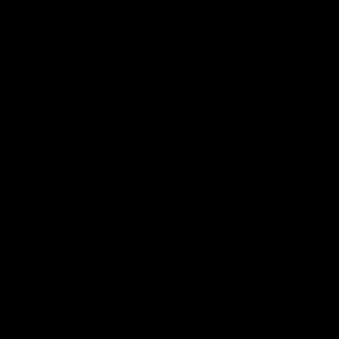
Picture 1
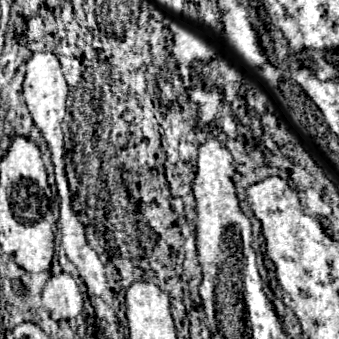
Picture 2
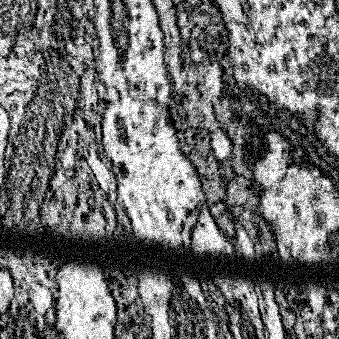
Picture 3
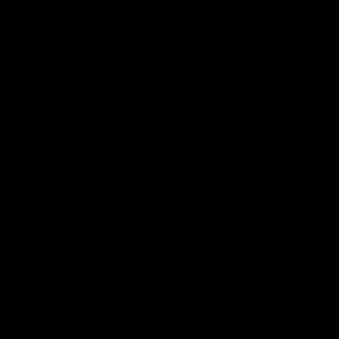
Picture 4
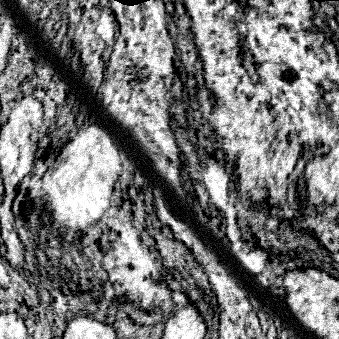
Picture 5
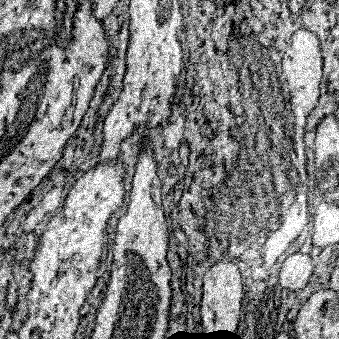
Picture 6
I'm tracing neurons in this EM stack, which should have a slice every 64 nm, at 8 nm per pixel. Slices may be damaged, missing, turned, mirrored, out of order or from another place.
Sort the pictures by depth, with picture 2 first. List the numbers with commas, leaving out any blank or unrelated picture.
2, 6, 3, 5

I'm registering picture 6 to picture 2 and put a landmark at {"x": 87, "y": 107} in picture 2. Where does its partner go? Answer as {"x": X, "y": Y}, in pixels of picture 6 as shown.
{"x": 264, "y": 85}

